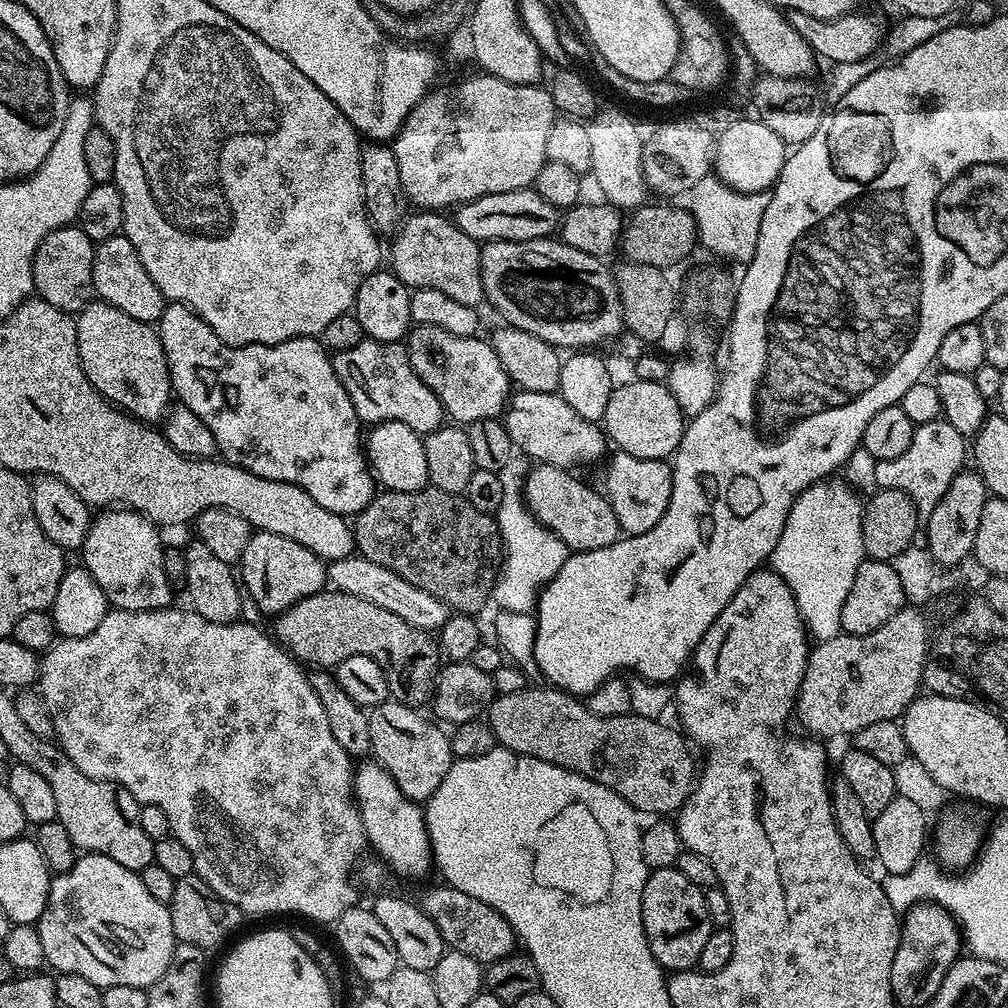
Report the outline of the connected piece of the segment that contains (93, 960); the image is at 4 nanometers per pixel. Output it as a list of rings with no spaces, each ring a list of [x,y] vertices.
[[[89,852],[81,855],[74,862],[74,866],[69,872],[62,872],[52,877],[52,885],[48,891],[48,901],[46,902],[46,910],[42,910],[38,921],[40,929],[40,937],[42,938],[42,950],[44,951],[44,959],[49,965],[56,967],[57,973],[69,972],[70,974],[82,974],[82,978],[94,982],[94,986],[98,986],[101,990],[110,986],[138,986],[139,988],[148,988],[154,982],[158,982],[158,978],[162,978],[162,974],[166,974],[166,966],[170,966],[170,958],[174,954],[177,946],[177,938],[174,934],[174,926],[170,922],[170,914],[168,913],[168,905],[158,902],[158,898],[153,898],[146,890],[146,886],[142,886],[142,878],[140,873],[126,870],[126,866],[118,866],[118,862],[114,862],[114,858],[106,858],[97,852]]]

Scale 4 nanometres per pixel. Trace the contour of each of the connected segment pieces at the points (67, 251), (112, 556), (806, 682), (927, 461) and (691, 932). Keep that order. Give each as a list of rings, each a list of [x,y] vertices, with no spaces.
[[[78,226],[59,228],[38,246],[32,263],[32,287],[41,300],[58,306],[58,310],[79,314],[94,296],[94,241]]]
[[[112,506],[93,519],[82,549],[83,567],[102,586],[109,605],[127,612],[153,612],[173,603],[174,589],[164,569],[165,545],[160,544],[161,529],[147,516],[131,508]]]
[[[905,606],[890,622],[886,622],[878,630],[861,636],[850,636],[847,634],[832,634],[828,641],[819,642],[809,651],[808,665],[804,668],[804,677],[800,683],[800,694],[796,697],[794,705],[795,719],[800,719],[800,724],[805,728],[807,735],[812,738],[825,738],[824,736],[848,736],[862,731],[873,722],[886,722],[887,720],[899,721],[907,708],[917,699],[922,688],[924,678],[924,663],[930,655],[930,640],[928,644],[928,620],[923,616],[921,609],[916,606]]]
[[[941,418],[918,424],[914,442],[910,442],[906,454],[901,454],[899,458],[876,461],[878,489],[893,488],[910,494],[916,513],[920,515],[921,521],[926,522],[934,506],[938,506],[942,494],[946,494],[950,482],[954,482],[954,478],[965,467],[964,456],[966,460],[966,438],[958,434],[958,430],[954,430],[948,420]]]
[[[676,866],[657,868],[649,871],[648,881],[642,890],[642,926],[646,930],[646,938],[654,958],[660,967],[669,973],[686,972],[695,969],[700,963],[700,955],[706,947],[706,938],[714,930],[710,910],[706,910],[705,889],[694,885]]]

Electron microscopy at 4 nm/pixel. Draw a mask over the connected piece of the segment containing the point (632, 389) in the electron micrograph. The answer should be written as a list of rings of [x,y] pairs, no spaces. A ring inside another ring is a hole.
[[[635,378],[629,384],[613,387],[610,402],[606,402],[606,414],[602,421],[607,439],[617,445],[619,451],[634,454],[634,458],[668,460],[682,442],[686,427],[684,411],[678,406],[672,391],[664,382],[646,382]]]

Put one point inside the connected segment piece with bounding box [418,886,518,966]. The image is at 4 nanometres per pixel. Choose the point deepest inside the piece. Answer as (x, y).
(467, 926)

